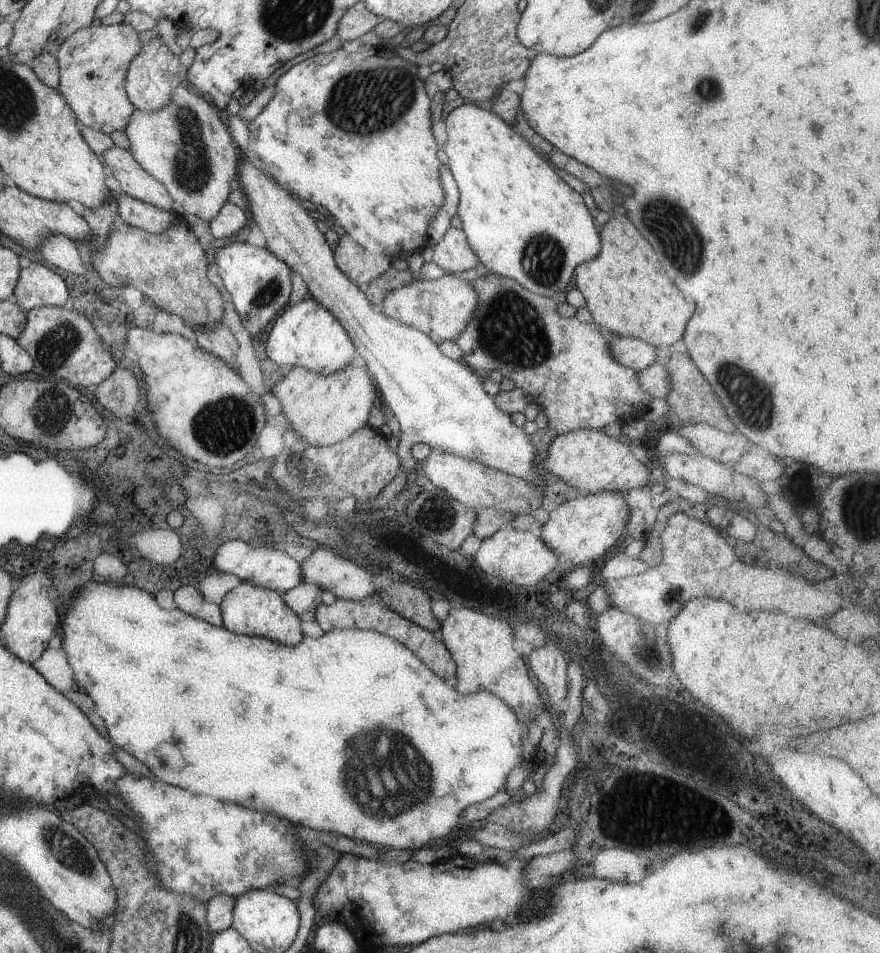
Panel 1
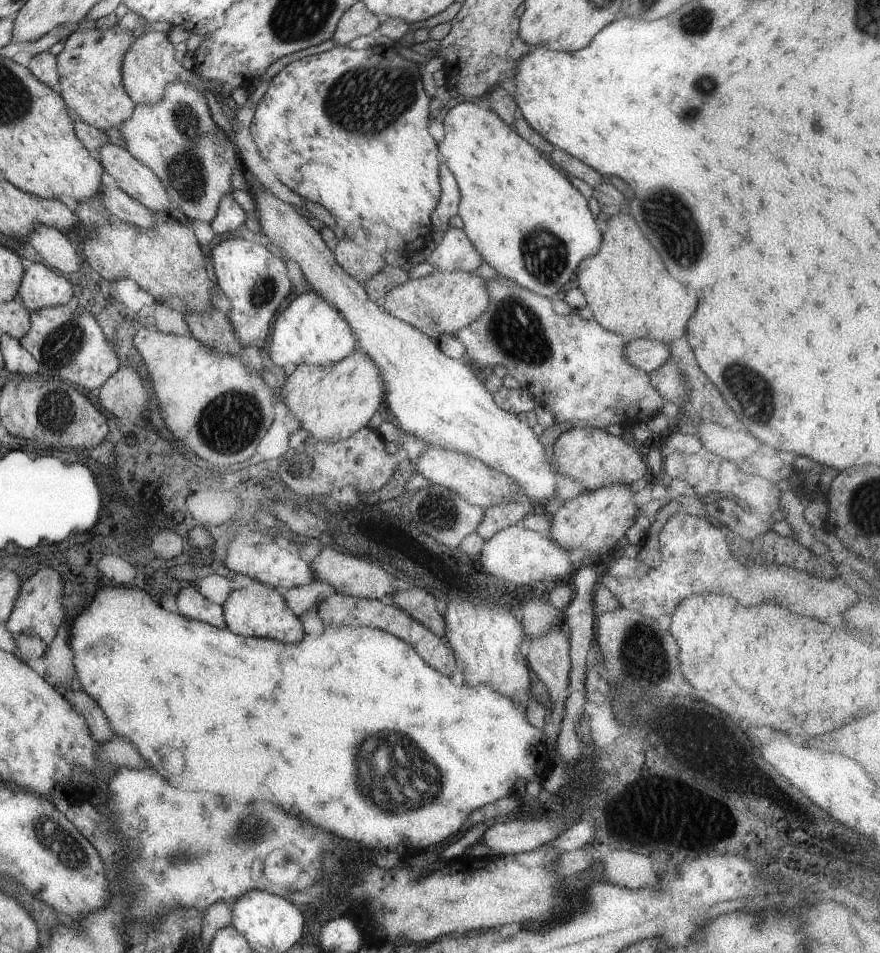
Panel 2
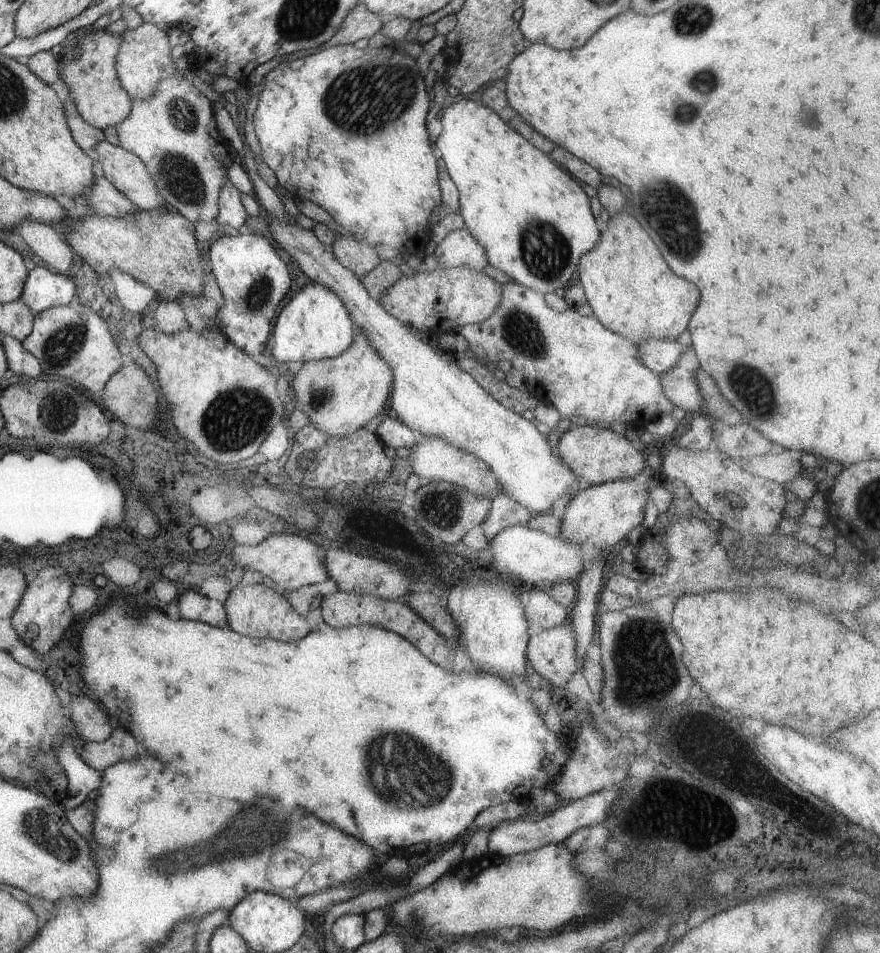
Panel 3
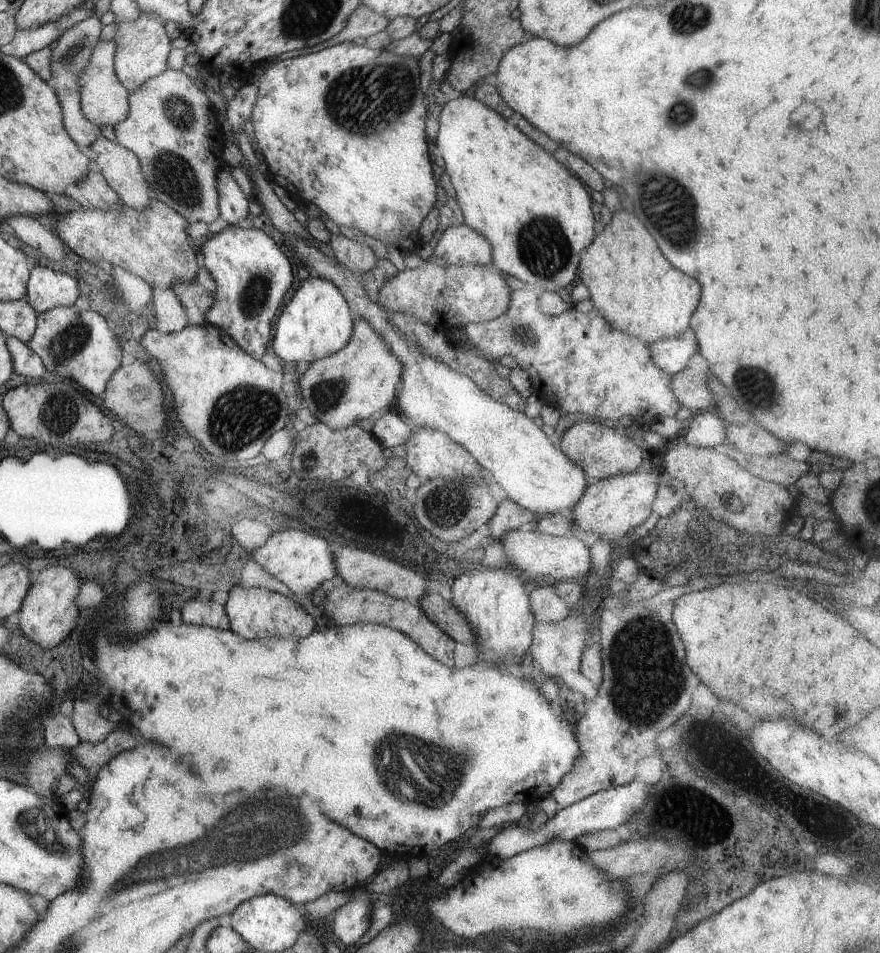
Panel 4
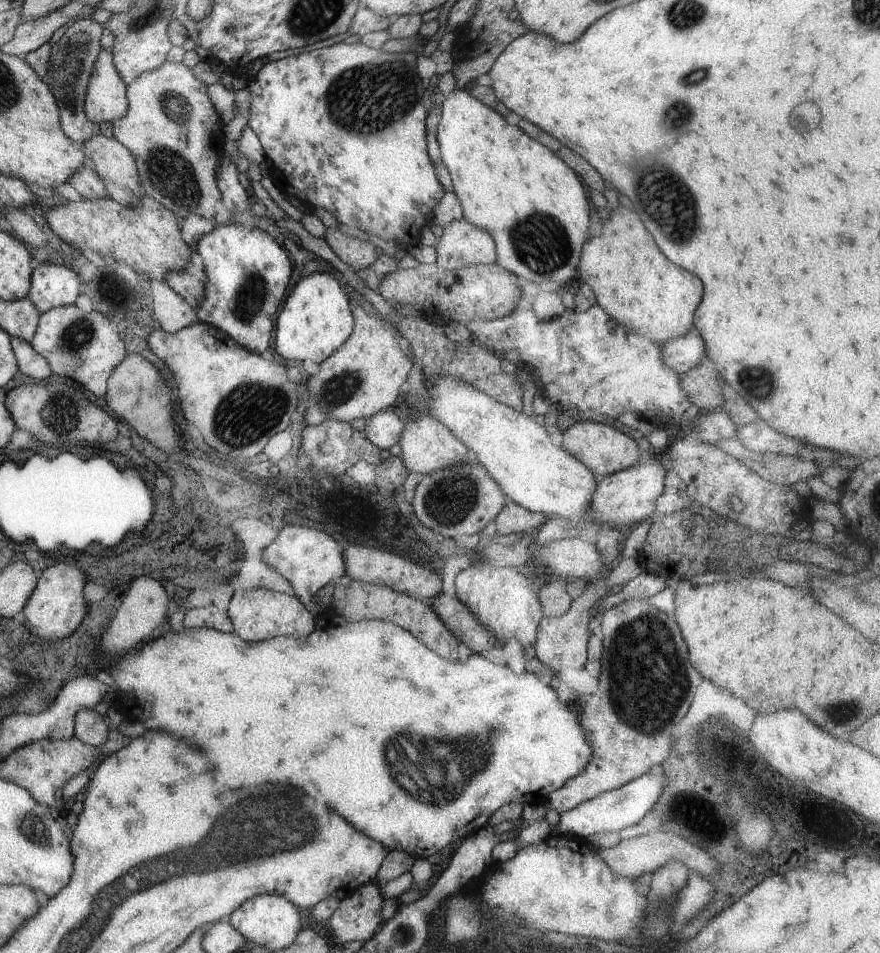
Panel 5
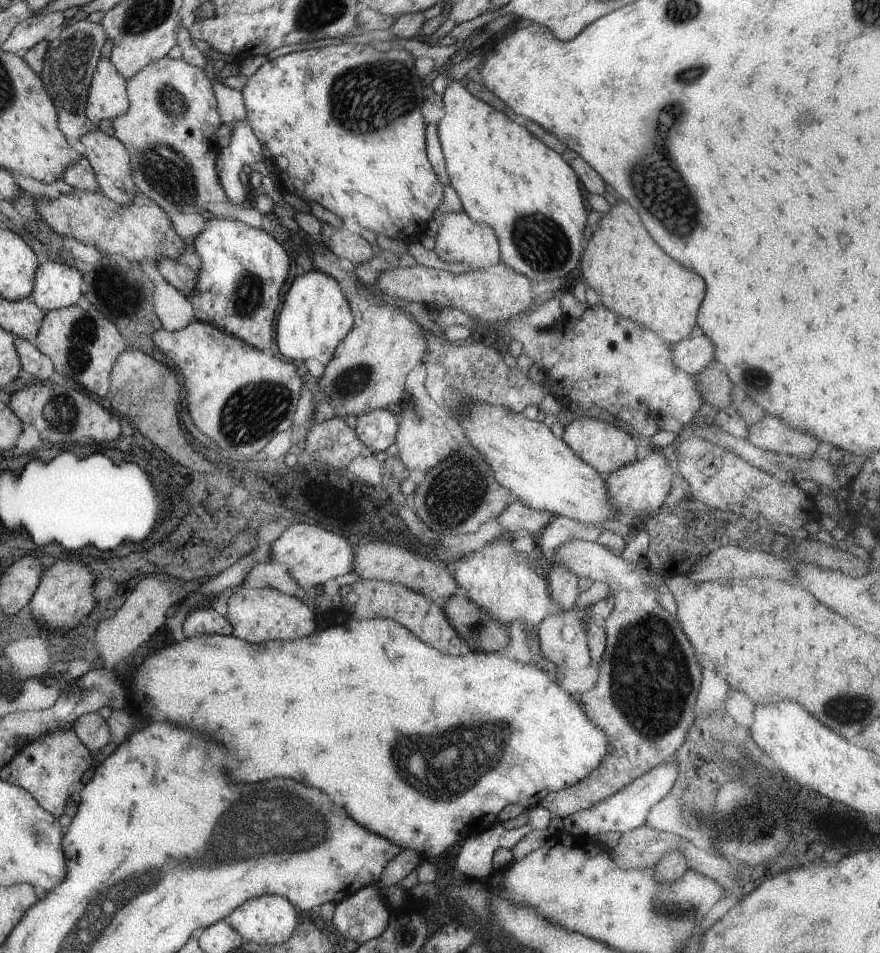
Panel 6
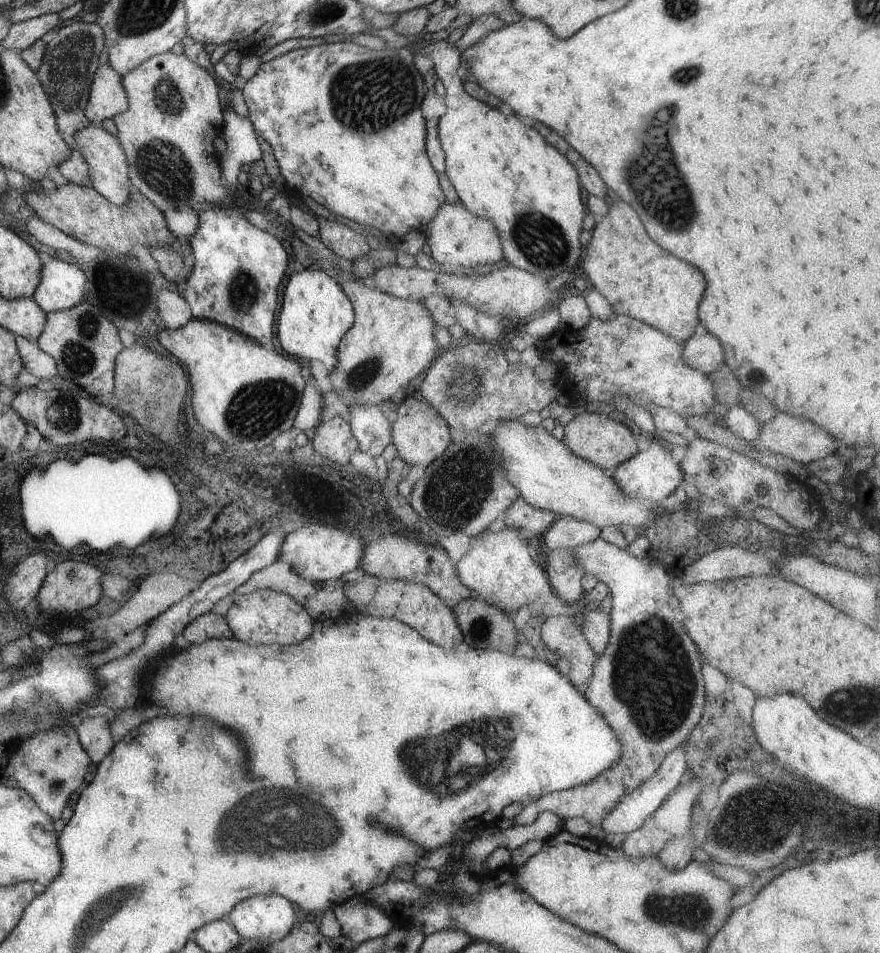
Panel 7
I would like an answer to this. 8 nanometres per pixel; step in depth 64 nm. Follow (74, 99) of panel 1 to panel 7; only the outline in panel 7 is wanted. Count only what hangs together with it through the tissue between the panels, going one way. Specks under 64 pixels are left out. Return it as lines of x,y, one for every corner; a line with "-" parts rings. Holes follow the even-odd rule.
108,63
96,66
84,108
84,115
91,124
99,126
103,119
111,119
117,113
127,110
128,98
121,79
122,76

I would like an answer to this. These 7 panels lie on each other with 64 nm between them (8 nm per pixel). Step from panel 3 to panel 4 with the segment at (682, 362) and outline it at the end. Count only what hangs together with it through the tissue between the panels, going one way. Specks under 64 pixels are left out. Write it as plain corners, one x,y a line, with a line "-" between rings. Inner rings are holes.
695,352
680,371
669,375
668,387
680,404
693,413
711,410
714,400
705,385
709,375
707,361

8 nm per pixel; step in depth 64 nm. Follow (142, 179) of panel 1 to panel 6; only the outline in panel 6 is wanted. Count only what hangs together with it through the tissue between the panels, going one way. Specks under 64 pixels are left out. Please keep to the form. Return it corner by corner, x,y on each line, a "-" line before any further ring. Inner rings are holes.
97,127
81,136
79,142
85,148
83,156
89,161
93,169
101,194
117,204
129,204
139,193
139,190
132,181
130,158
125,146
114,136
105,134

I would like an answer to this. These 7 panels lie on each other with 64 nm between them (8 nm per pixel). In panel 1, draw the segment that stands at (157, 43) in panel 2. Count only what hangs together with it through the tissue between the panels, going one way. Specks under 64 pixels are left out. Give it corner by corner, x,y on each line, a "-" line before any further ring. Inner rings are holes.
159,36
141,45
138,54
128,64
125,73
124,89
133,108
143,112
159,110
169,102
173,89
185,83
186,69
179,57
163,44

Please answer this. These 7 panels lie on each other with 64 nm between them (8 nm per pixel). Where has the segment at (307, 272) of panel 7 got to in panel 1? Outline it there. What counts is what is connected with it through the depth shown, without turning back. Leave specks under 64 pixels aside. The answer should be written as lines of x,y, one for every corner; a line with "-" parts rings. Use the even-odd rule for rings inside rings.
315,299
301,300
295,306
286,306
277,316
265,342
266,355
278,366
301,367
318,375
330,375
343,370
351,362
358,360
355,347
341,323

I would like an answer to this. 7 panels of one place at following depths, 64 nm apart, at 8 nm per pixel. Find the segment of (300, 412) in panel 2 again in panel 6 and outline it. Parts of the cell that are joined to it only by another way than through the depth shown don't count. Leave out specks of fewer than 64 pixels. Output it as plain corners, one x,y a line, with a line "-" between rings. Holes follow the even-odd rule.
374,290
375,298
355,293
348,293
348,300
352,317
354,318
351,330
337,344
333,356
324,364
324,372
316,381
319,388
312,396
313,402
327,401
333,408
335,416
343,418
345,414
358,417
375,409
383,409
389,404
398,402
404,397
403,386
405,376
413,367
420,364
424,358
426,342
422,334
421,325
410,320
409,317
391,305
384,303
383,296

